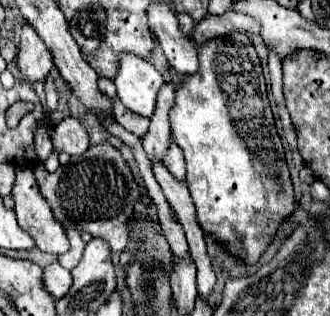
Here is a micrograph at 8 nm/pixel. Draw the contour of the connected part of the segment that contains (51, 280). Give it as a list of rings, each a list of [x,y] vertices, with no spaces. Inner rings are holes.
[[[58,261],[52,263],[52,265],[48,265],[48,267],[44,269],[44,287],[46,287],[46,291],[48,291],[52,297],[62,299],[62,297],[68,293],[70,285],[72,285],[72,275],[70,275],[70,271],[64,269]]]

